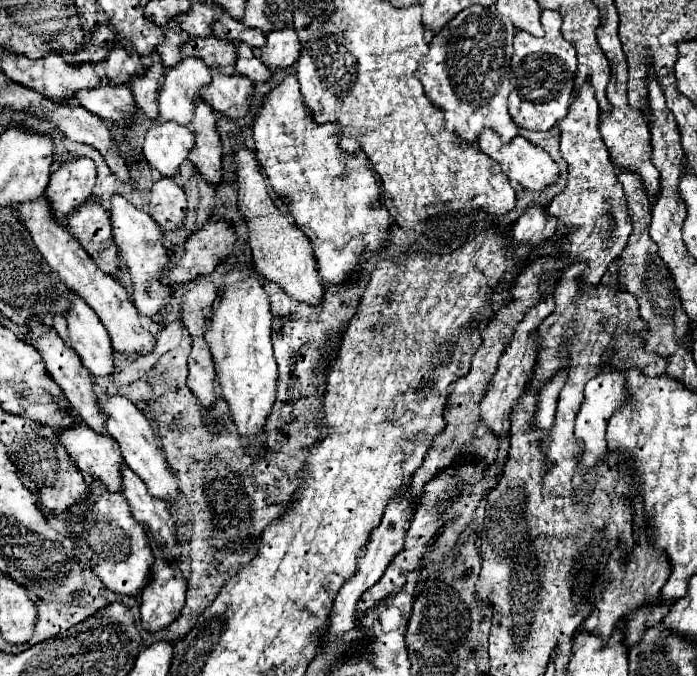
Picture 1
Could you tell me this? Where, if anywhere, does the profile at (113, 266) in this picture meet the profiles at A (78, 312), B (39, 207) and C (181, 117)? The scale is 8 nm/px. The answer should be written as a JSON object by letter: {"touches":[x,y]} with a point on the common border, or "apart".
{"A":"apart","B":{"touches":[88,254]},"C":"apart"}

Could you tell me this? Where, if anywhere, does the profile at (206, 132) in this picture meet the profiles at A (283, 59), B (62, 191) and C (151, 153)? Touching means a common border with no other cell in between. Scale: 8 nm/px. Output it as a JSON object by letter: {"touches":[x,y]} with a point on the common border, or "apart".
{"A":"apart","B":"apart","C":{"touches":[194,140]}}

